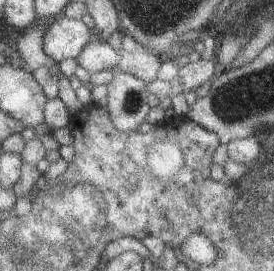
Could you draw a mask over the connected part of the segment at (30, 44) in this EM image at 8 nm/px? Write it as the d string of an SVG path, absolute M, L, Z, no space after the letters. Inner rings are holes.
M37 21L29 29L22 32L22 36L19 38L17 48L20 54L24 56L24 69L28 72L34 73L46 66L56 68L56 70L60 68L60 62L57 62L45 50L48 29L48 26L40 26L39 21Z

